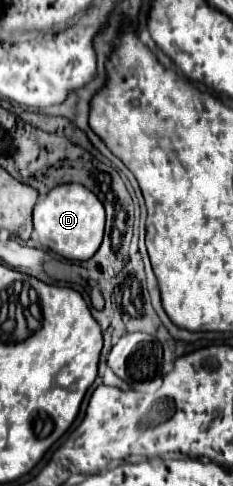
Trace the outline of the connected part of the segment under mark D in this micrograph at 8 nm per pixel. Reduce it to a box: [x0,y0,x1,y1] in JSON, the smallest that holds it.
[33,185,105,261]

